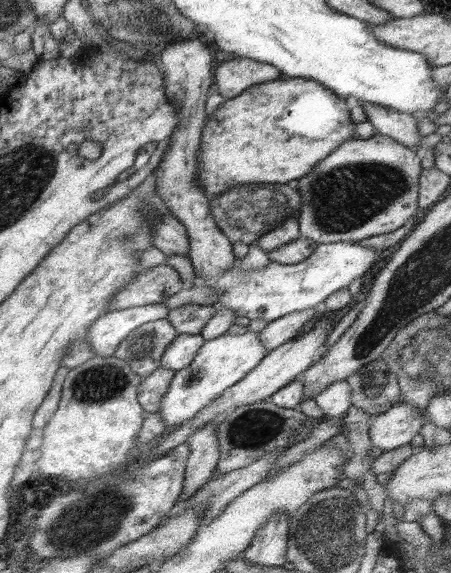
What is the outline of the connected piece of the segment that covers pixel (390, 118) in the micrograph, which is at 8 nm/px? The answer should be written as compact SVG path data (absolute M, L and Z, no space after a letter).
M350 97L347 100L351 105L362 105L367 115L367 121L375 127L377 134L387 135L409 148L420 148L422 145L424 136L418 132L416 124L418 120L410 114L400 113L400 111L388 107L380 107L374 103L358 101L358 99L353 102Z

